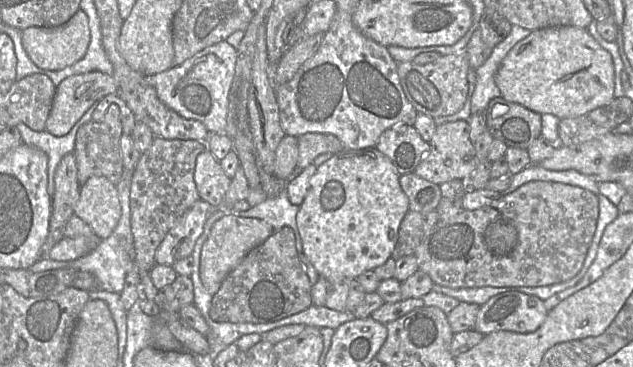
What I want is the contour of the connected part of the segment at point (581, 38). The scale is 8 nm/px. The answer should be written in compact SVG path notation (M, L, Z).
M556 26L531 31L518 42L502 61L495 82L501 95L539 114L553 114L560 119L587 115L611 102L614 97L615 69L611 54L591 36L586 28Z

